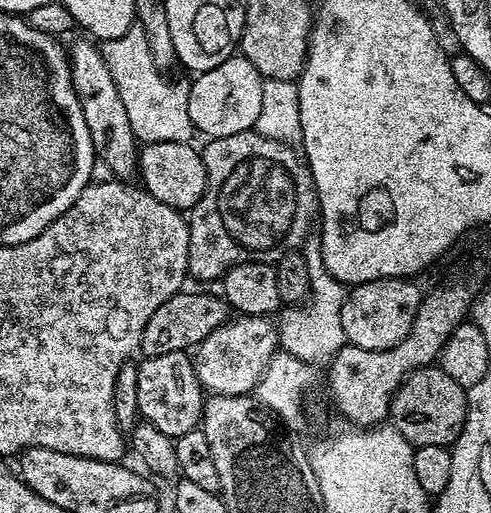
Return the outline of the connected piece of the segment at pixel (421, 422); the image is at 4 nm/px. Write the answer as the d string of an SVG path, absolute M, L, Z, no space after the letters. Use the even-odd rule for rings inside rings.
M437 364L420 366L407 375L397 393L391 398L390 425L414 447L450 447L454 445L464 426L467 415L466 391L466 387L446 375Z

